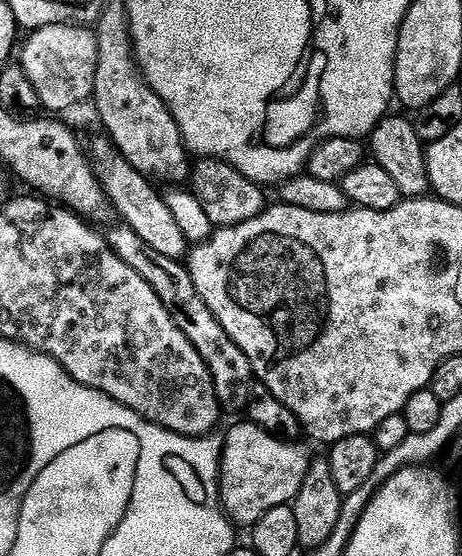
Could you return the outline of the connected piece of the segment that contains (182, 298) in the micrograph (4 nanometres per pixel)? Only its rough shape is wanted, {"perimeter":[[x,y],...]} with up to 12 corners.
{"perimeter":[[126,224],[111,251],[149,284],[185,336],[219,322],[200,303],[186,265],[155,253]]}

